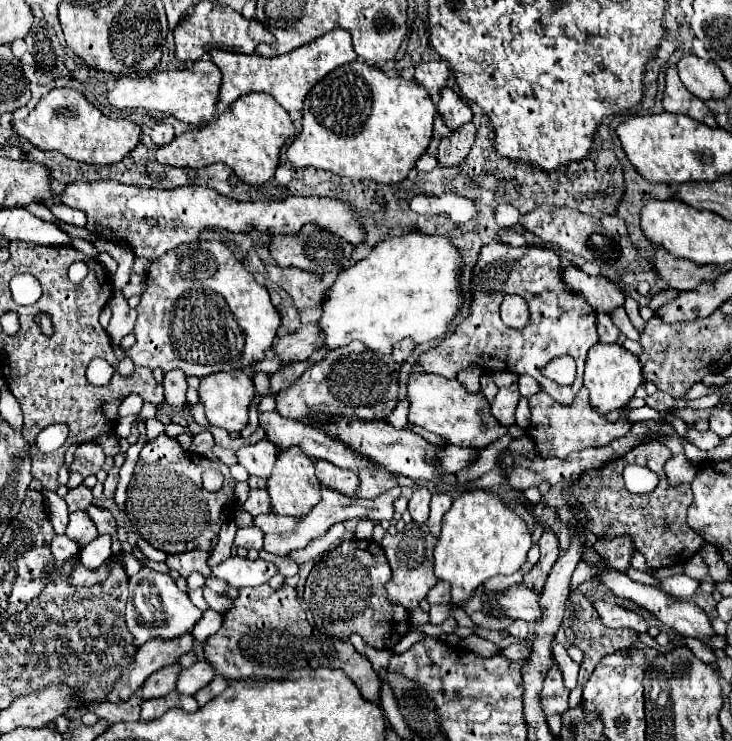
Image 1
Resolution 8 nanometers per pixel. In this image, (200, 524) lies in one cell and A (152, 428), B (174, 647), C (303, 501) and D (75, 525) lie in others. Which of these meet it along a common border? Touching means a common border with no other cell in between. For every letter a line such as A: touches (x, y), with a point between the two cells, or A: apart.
A: touches (155, 437)
B: apart
C: apart
D: apart

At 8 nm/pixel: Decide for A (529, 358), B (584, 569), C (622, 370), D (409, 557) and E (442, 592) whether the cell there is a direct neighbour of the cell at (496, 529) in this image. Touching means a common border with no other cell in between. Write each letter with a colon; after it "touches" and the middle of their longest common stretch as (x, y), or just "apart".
A: apart
B: apart
C: apart
D: touches (433, 559)
E: touches (450, 587)

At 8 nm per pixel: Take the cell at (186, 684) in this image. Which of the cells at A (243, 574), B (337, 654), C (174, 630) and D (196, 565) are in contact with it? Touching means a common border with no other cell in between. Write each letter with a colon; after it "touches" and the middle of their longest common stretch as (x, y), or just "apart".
A: apart
B: touches (211, 665)
C: apart
D: apart

